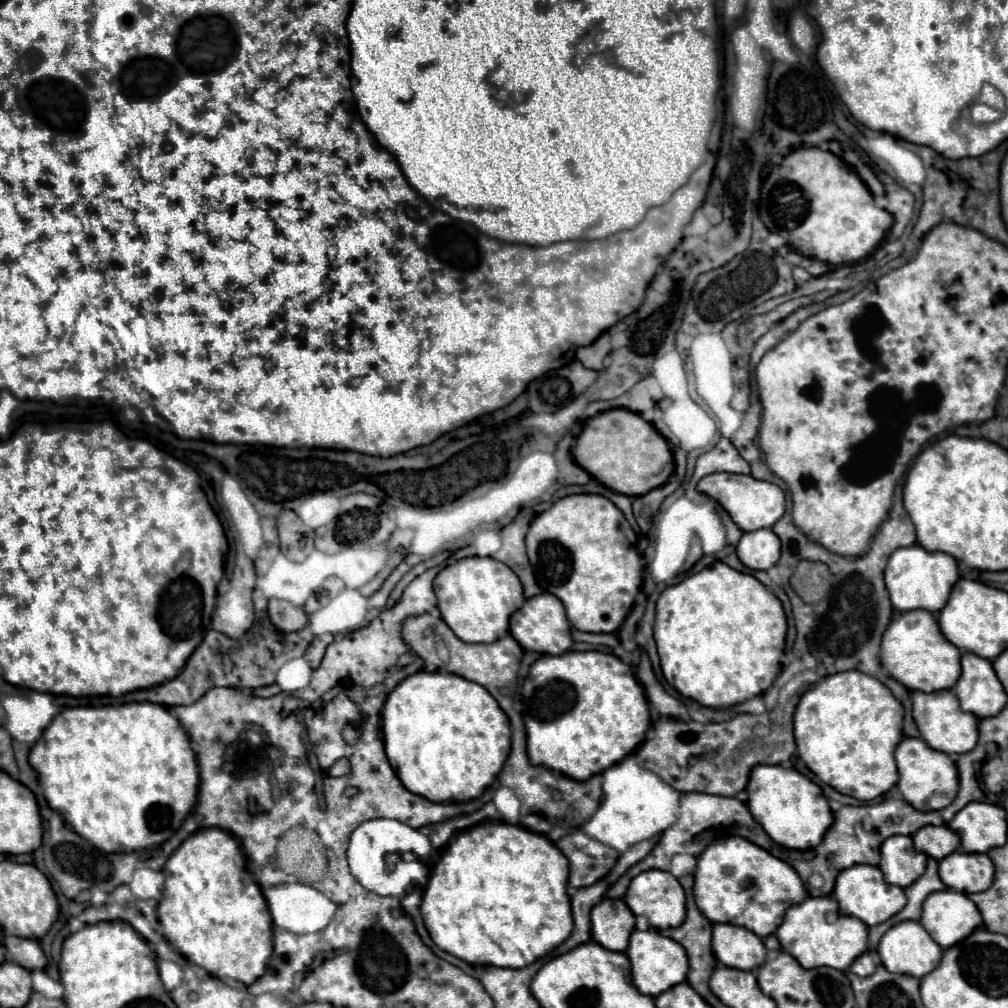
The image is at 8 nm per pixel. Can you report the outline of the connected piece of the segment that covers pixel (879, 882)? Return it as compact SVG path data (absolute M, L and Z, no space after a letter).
M855 865L855 867L849 867L847 871L841 871L839 877L837 877L835 889L833 889L833 897L839 903L839 913L841 915L857 917L869 927L891 919L907 903L907 897L905 897L901 887L887 885L879 867L867 867L867 865Z

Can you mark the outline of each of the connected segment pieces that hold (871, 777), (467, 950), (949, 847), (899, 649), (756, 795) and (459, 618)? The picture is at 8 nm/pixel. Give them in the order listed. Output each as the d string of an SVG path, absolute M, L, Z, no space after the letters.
M843 671L803 693L795 711L799 757L827 785L859 801L885 795L899 779L893 751L903 739L903 705L879 679Z
M483 821L483 823L479 823L479 825L471 827L471 829L461 831L459 835L455 835L449 841L449 845L445 847L439 863L433 869L429 885L425 889L423 903L421 903L421 915L423 915L425 927L427 927L429 935L431 935L431 939L435 941L435 945L441 947L447 953L471 963L471 965L495 965L495 967L511 967L511 969L527 967L535 959L545 957L549 951L559 947L573 931L571 903L569 903L569 895L567 895L568 876L569 862L567 857L545 835L533 833L533 831L529 831L525 827L519 827L519 825L509 825L509 823L501 823L501 821Z
M927 825L923 829L919 829L913 835L913 843L917 851L923 851L925 855L941 861L943 857L947 857L949 853L957 851L961 841L959 835L955 835L955 831L951 831L947 825Z
M925 609L895 615L883 633L881 665L889 671L893 679L897 679L911 691L933 693L941 689L951 689L959 679L959 659L961 651L943 637L937 619Z
M757 765L751 771L747 785L747 807L763 825L767 835L787 849L811 849L821 843L827 829L833 825L833 811L823 789L793 767Z
M467 557L447 565L435 579L437 607L451 631L467 643L493 643L509 633L509 615L525 603L519 577L493 557Z

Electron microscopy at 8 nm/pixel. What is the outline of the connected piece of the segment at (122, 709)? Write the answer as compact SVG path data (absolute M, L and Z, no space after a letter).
M149 701L63 709L33 745L29 763L43 775L39 783L49 807L59 811L75 833L107 853L131 853L165 843L197 803L199 767L189 735L167 707Z

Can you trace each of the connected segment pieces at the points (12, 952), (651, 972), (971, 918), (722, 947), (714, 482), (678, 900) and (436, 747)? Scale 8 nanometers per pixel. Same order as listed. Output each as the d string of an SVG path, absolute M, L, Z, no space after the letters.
M5 937L5 949L11 961L19 963L21 967L27 967L29 971L43 969L47 965L47 957L35 939Z
M635 929L631 933L627 957L631 961L633 983L643 995L657 997L659 993L667 991L669 987L673 987L677 983L683 983L687 979L687 953L685 953L685 949L679 943L675 943L673 939L659 935L657 931Z
M945 889L925 899L921 923L931 931L931 937L947 949L981 927L983 919L977 905L965 893Z
M713 925L713 951L719 963L743 971L761 967L767 961L763 941L755 933L735 925Z
M711 473L699 481L697 487L701 493L707 493L711 499L719 501L731 519L739 525L741 531L757 531L765 527L773 527L777 519L785 513L785 493L769 483L753 479L751 475L739 475L739 473Z
M651 869L651 871L639 873L629 885L625 903L631 907L631 911L635 911L635 915L645 915L649 923L657 929L679 927L685 919L685 891L669 871Z
M417 671L389 693L383 707L383 737L389 763L401 783L433 803L481 797L497 779L511 749L509 719L491 693L445 671Z

